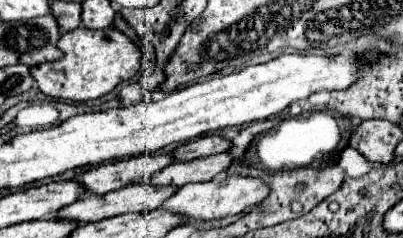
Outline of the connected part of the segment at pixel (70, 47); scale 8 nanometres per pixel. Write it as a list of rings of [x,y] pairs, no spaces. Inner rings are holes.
[[[84,26],[66,32],[58,48],[64,56],[56,62],[46,62],[32,68],[32,76],[38,82],[40,90],[58,100],[72,100],[72,102],[86,102],[102,98],[104,94],[112,92],[120,82],[132,80],[142,66],[142,52],[140,48],[118,28],[104,28],[100,32],[88,30]]]

